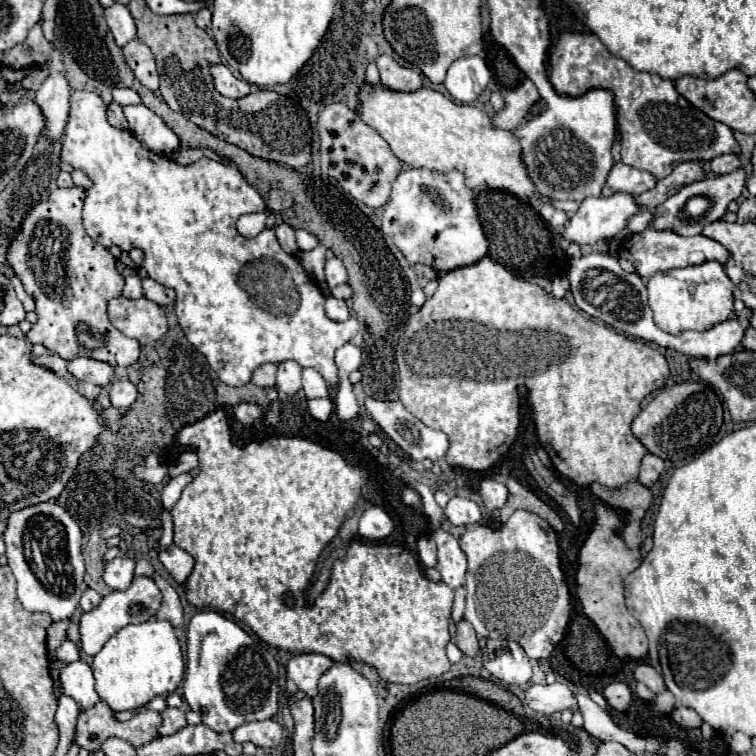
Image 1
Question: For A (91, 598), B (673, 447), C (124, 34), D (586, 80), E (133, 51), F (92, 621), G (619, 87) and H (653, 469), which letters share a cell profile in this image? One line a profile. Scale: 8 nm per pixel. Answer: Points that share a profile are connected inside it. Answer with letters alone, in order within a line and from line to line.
A
B
C
D G
E
F
H

